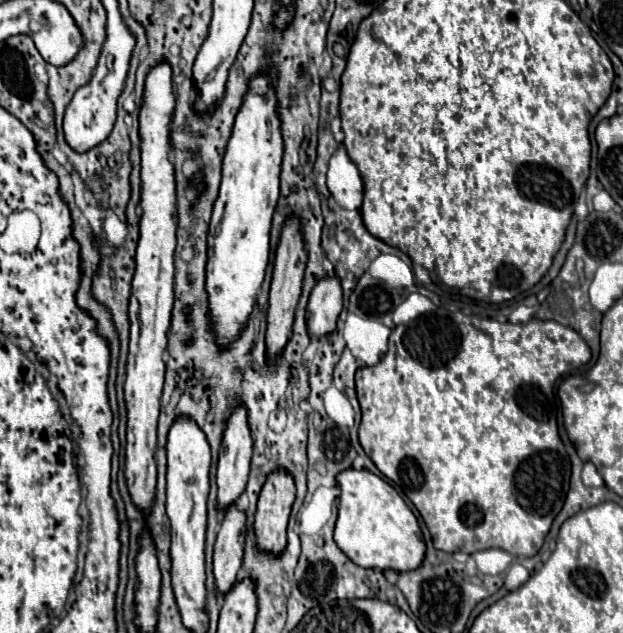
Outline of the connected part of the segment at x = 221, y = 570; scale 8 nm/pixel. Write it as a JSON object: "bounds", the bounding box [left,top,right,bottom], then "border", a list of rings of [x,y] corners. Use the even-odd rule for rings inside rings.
{"bounds":[214,505,246,597],"border":[[[234,505],[228,509],[228,515],[224,515],[222,529],[214,545],[214,579],[218,597],[224,597],[236,583],[236,573],[242,565],[244,533],[246,515]]]}

